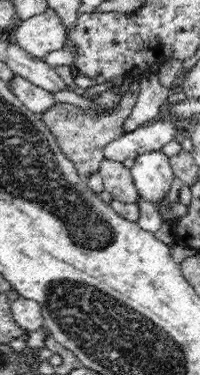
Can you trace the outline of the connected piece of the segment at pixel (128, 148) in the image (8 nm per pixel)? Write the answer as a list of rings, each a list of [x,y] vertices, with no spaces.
[[[169,116],[154,120],[149,125],[138,127],[132,132],[125,132],[124,136],[106,145],[104,156],[108,160],[122,163],[128,158],[136,159],[144,152],[161,150],[170,140],[174,140],[174,135],[180,131],[176,129],[176,122],[178,121],[170,119]]]

